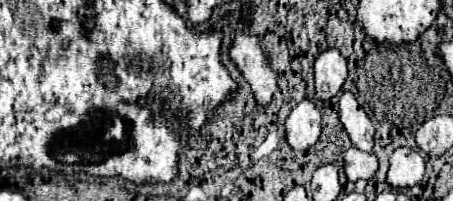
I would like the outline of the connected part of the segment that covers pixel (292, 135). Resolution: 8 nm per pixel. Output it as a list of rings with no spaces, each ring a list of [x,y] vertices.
[[[303,99],[285,119],[285,139],[295,151],[305,151],[321,135],[321,113],[313,101]]]

